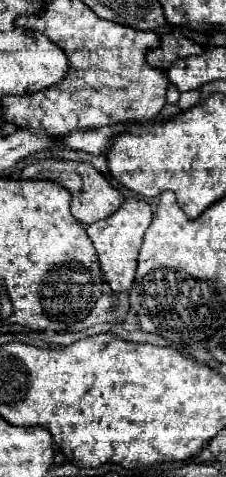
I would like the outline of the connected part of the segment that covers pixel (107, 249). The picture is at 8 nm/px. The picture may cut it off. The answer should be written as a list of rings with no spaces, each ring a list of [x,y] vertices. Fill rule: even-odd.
[[[128,198],[128,200],[122,202],[122,206],[114,214],[110,214],[110,216],[106,216],[102,220],[96,220],[94,224],[90,224],[86,228],[88,238],[92,240],[94,250],[98,254],[98,262],[100,262],[102,274],[104,274],[104,278],[110,284],[112,290],[116,290],[116,292],[130,290],[130,286],[134,282],[134,274],[136,274],[138,250],[142,246],[144,232],[148,230],[150,222],[152,222],[150,204],[144,202],[144,200]]]

